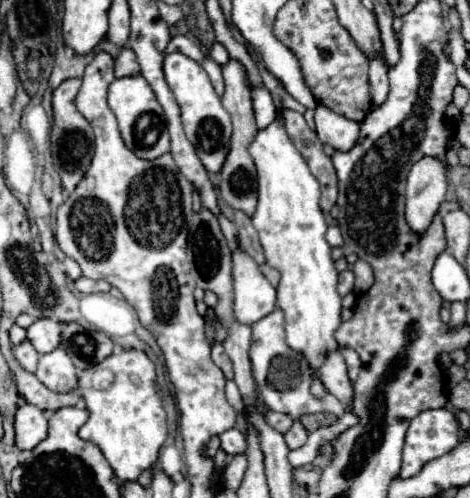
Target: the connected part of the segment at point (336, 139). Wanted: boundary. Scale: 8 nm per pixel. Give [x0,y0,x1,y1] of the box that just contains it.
[314,106,362,152]

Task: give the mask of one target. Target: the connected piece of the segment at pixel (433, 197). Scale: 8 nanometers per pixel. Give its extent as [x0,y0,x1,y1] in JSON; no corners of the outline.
[406,158,448,234]

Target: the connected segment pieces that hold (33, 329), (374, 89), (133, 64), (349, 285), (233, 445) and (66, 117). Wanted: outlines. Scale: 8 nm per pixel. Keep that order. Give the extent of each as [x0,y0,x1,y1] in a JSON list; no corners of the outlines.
[[28,318,62,354],[370,60,388,110],[114,48,140,76],[338,270,354,296],[220,428,246,456],[50,78,94,192]]

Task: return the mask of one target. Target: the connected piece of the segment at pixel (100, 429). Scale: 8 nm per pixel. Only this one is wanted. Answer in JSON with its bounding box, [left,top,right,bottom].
[78,350,168,482]

